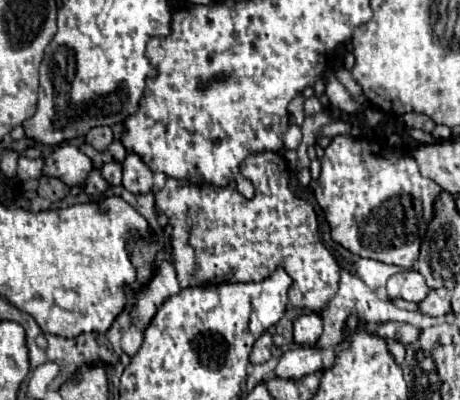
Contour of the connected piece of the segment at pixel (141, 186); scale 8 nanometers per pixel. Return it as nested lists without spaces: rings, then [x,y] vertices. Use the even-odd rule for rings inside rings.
[[[129,154],[123,162],[123,188],[131,194],[149,194],[153,190],[153,172],[137,154]]]

